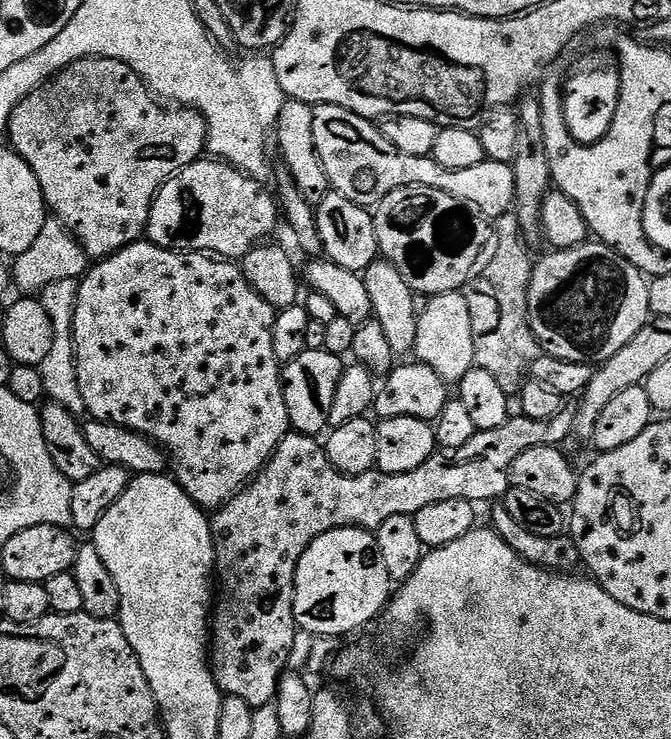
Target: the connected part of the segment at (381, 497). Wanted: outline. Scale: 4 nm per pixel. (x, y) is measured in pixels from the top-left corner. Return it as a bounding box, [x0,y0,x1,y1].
[210,406,576,710]

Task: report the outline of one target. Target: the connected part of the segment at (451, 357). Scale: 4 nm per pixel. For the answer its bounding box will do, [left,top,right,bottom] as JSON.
[415,291,475,386]

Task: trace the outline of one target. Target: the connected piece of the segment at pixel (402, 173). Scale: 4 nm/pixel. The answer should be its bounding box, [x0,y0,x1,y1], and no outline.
[312,104,516,222]

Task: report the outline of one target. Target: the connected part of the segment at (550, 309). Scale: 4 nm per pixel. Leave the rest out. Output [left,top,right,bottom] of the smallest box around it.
[528,242,650,366]

